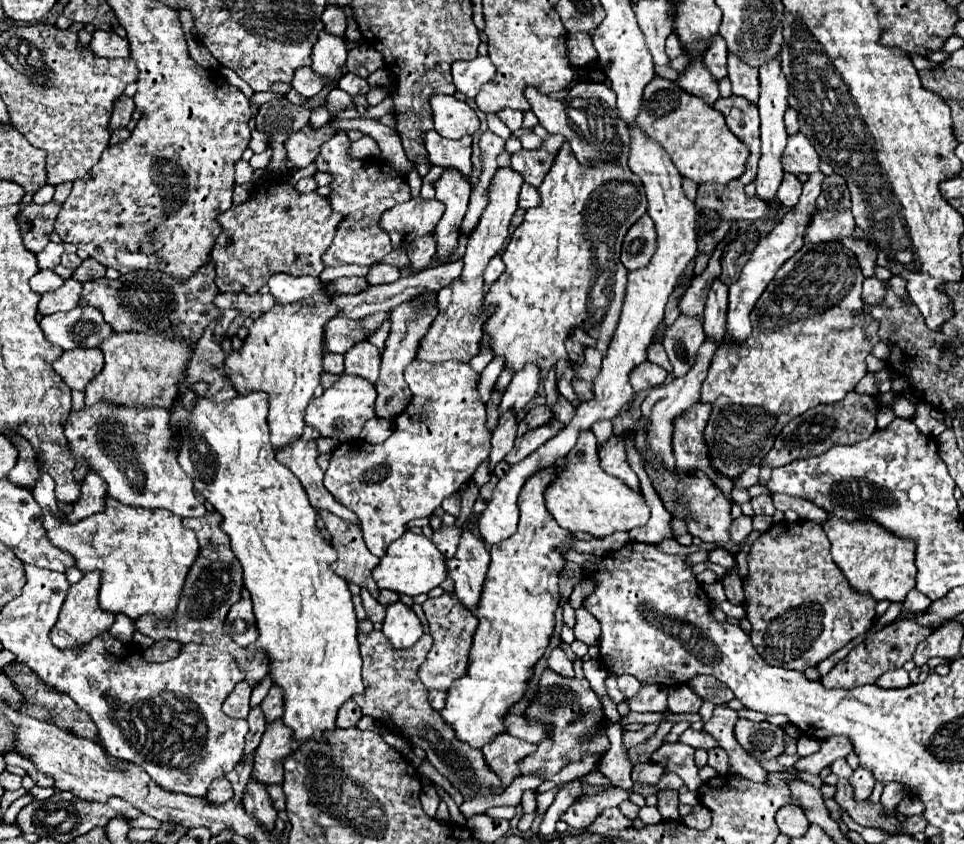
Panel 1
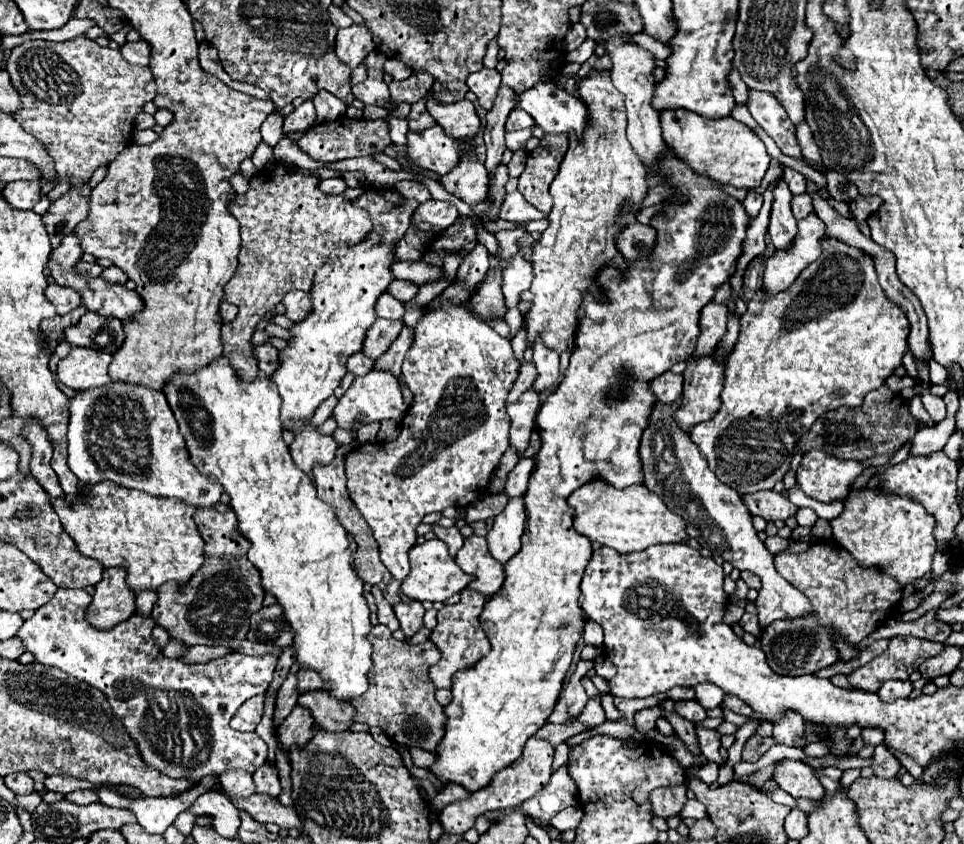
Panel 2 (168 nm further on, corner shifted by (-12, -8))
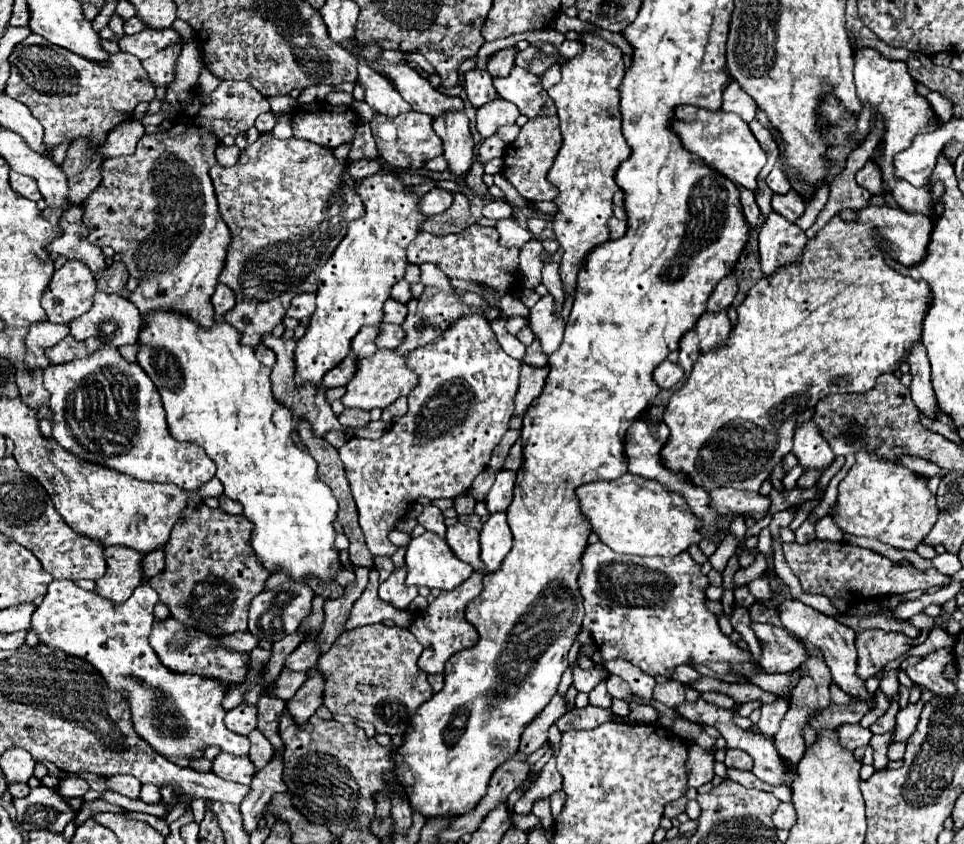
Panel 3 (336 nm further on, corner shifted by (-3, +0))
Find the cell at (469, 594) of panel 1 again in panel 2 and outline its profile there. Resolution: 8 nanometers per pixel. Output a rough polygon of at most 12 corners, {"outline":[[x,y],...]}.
{"outline":[[471,534],[455,556],[475,580],[469,584],[491,598],[503,584],[503,564],[483,536]]}

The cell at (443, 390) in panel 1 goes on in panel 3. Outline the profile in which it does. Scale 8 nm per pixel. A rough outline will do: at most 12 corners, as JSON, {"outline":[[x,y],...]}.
{"outline":[[480,316],[410,352],[382,438],[338,448],[374,556],[420,496],[468,492],[520,362]]}

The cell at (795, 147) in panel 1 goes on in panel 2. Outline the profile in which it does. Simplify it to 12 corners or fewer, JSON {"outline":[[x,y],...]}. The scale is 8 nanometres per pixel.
{"outline":[[783,170],[783,178],[793,194],[805,192],[805,178],[801,172]]}

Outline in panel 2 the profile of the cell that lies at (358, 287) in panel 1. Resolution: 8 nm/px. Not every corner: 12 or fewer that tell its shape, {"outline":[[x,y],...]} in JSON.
{"outline":[[389,292],[377,298],[375,310],[381,318],[401,318],[403,304]]}

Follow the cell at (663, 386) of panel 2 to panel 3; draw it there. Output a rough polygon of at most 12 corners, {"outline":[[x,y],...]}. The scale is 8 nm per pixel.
{"outline":[[664,360],[654,370],[654,380],[668,390],[684,378],[678,364]]}

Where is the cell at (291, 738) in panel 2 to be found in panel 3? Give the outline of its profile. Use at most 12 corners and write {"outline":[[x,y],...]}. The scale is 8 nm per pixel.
{"outline":[[310,670],[304,686],[286,702],[296,722],[322,706],[324,678]]}

